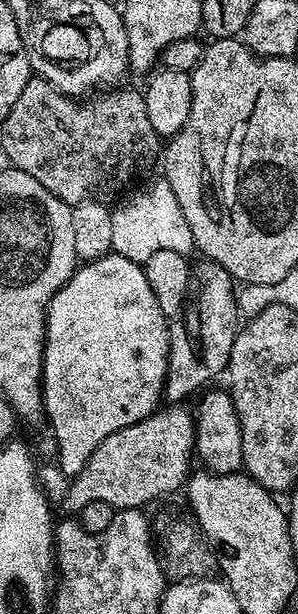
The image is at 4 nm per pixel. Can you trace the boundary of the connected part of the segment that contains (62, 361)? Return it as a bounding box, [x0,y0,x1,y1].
[43,253,170,477]

